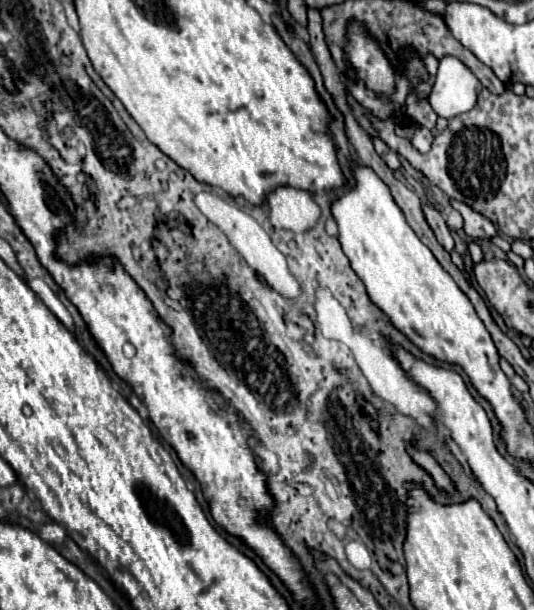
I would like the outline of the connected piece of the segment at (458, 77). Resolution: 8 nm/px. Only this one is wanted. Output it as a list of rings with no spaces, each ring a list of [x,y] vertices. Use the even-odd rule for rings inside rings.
[[[444,56],[428,102],[440,118],[450,120],[474,108],[478,90],[482,90],[480,80],[458,58]]]

